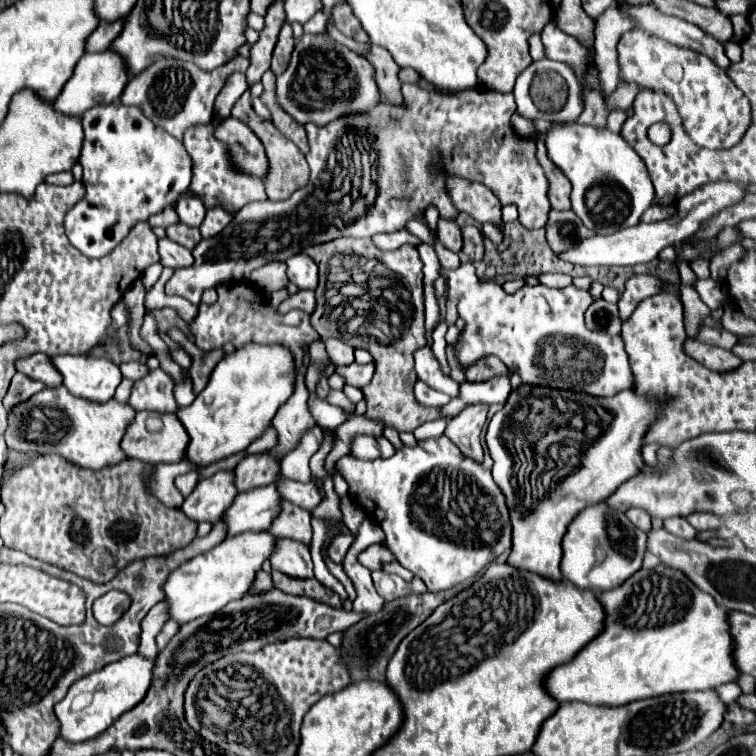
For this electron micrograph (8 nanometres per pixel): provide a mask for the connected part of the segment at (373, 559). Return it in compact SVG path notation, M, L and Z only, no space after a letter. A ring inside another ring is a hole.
M372 544L372 546L368 546L366 550L360 552L358 560L360 560L368 570L380 570L386 562L394 560L394 556L392 556L392 552L390 552L386 546L382 546L382 544Z

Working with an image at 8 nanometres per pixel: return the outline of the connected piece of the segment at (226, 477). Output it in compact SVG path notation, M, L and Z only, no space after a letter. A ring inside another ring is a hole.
M218 472L212 478L200 478L192 494L184 500L182 512L194 522L216 524L236 494L232 472Z

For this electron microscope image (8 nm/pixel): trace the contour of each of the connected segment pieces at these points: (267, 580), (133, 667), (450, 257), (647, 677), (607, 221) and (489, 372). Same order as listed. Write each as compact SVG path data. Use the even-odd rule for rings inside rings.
M258 570L256 572L256 578L252 582L252 588L248 590L248 594L264 594L264 592L268 592L272 588L274 588L272 576L268 572L264 572L264 570Z
M132 654L74 682L66 698L60 700L54 708L54 714L60 722L60 738L68 742L90 740L92 736L104 732L124 712L132 710L148 692L152 678L152 664L154 660L144 660L142 656Z
M430 230L430 234L432 234L432 238L434 238L434 248L436 248L436 254L438 254L440 264L444 264L444 268L456 268L456 266L460 264L458 254L452 252L452 250L448 250L448 248L444 248L442 242L438 240L438 236L436 236L434 230Z
M658 564L652 570L638 570L634 576L630 576L622 586L614 588L614 590L606 590L598 596L602 608L604 608L604 628L602 632L590 640L570 662L562 664L560 668L552 668L550 674L546 674L544 678L544 688L548 692L548 696L552 696L558 704L562 702L584 702L590 706L624 706L636 700L644 700L644 698L656 698L656 696L664 696L664 694L672 694L672 692L694 692L694 690L714 690L720 684L732 682L738 676L738 670L734 666L732 660L732 638L728 634L728 622L726 622L726 612L722 608L716 606L716 602L712 600L712 596L708 596L706 592L700 592L700 588L696 588L696 584L692 584L680 570L668 568L664 564Z
M558 122L546 130L546 150L548 158L572 182L572 210L596 234L636 226L644 210L652 206L654 186L648 168L620 134L590 124Z
M484 356L482 360L476 360L474 364L468 366L466 370L466 380L468 382L480 382L480 380L488 380L492 376L504 374L506 366L500 364L500 360L496 356Z

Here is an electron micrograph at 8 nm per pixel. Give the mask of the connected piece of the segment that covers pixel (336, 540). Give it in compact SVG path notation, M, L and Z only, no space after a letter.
M351 528L351 534L339 534L335 536L327 548L327 555L337 564L343 562L344 556L358 534L358 528Z

